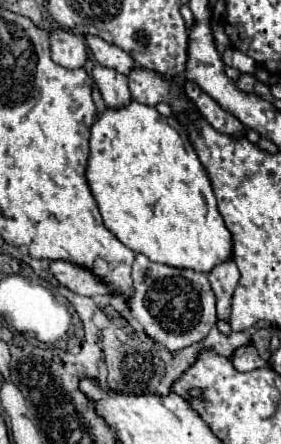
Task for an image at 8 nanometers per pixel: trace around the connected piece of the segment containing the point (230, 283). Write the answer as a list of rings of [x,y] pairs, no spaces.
[[[233,258],[217,264],[209,272],[211,288],[217,296],[217,316],[229,320],[231,312],[231,300],[234,290],[239,282],[239,268]]]

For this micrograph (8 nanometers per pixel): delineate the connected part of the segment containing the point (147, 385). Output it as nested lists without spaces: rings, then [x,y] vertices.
[[[109,304],[103,308],[105,316],[109,318],[109,326],[101,330],[101,342],[103,342],[103,354],[105,354],[105,364],[109,370],[109,390],[117,390],[117,392],[129,392],[129,394],[167,394],[173,386],[173,382],[189,368],[195,364],[199,352],[203,350],[211,350],[219,356],[229,356],[235,348],[243,346],[243,344],[251,344],[251,334],[249,332],[231,332],[231,334],[223,334],[219,332],[219,328],[213,328],[205,340],[201,340],[199,344],[193,344],[185,350],[181,350],[181,354],[169,354],[163,346],[157,346],[157,342],[153,342],[149,336],[147,340],[143,338],[143,334],[139,334],[115,308],[111,308]]]

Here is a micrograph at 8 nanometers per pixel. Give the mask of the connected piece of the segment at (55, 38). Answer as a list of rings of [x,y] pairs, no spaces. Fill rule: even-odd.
[[[49,28],[51,58],[63,68],[81,68],[87,60],[87,50],[83,38],[75,36],[65,28]]]

